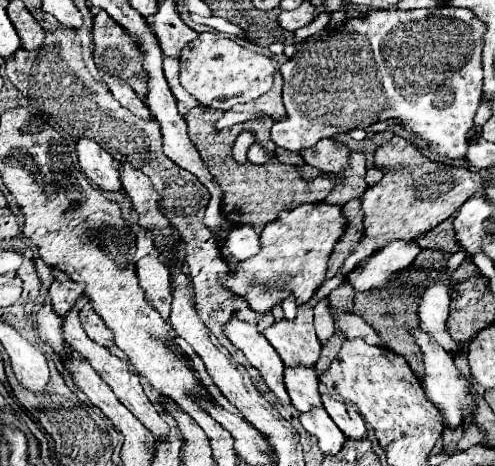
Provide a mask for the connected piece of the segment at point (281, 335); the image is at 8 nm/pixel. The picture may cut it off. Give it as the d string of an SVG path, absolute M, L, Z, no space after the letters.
M334 275L334 277L326 279L326 281L322 283L322 287L312 295L312 299L310 299L308 303L304 303L304 305L298 307L296 319L292 319L292 321L290 321L290 319L282 319L282 321L278 321L278 323L274 323L274 325L270 325L270 327L264 329L264 337L266 337L266 339L270 341L270 345L278 351L280 359L284 361L284 365L290 365L290 367L294 367L294 365L314 367L314 365L316 365L316 361L318 361L318 357L320 357L320 341L318 341L316 333L314 333L312 311L314 311L314 305L316 305L320 299L328 297L330 291L334 291L334 289L336 289L338 285L342 285L342 283L344 283L344 279L340 279L340 275Z

